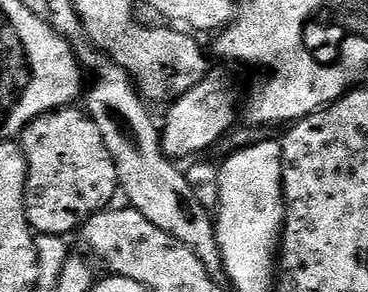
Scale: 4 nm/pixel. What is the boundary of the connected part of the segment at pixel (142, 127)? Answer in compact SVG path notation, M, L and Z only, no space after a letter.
M81 48L78 53L81 66L87 72L88 69L92 72L92 86L86 89L86 112L98 131L102 131L102 141L106 143L106 149L110 151L118 171L120 189L123 196L124 193L128 196L127 204L146 215L154 227L162 227L166 235L190 247L190 251L202 259L202 267L206 267L208 273L223 274L224 260L218 247L213 214L202 203L198 203L194 191L190 191L187 172L164 153L160 142L161 126L157 118L156 121L152 118L151 111L147 109L149 106L132 77L107 53L92 49Z

